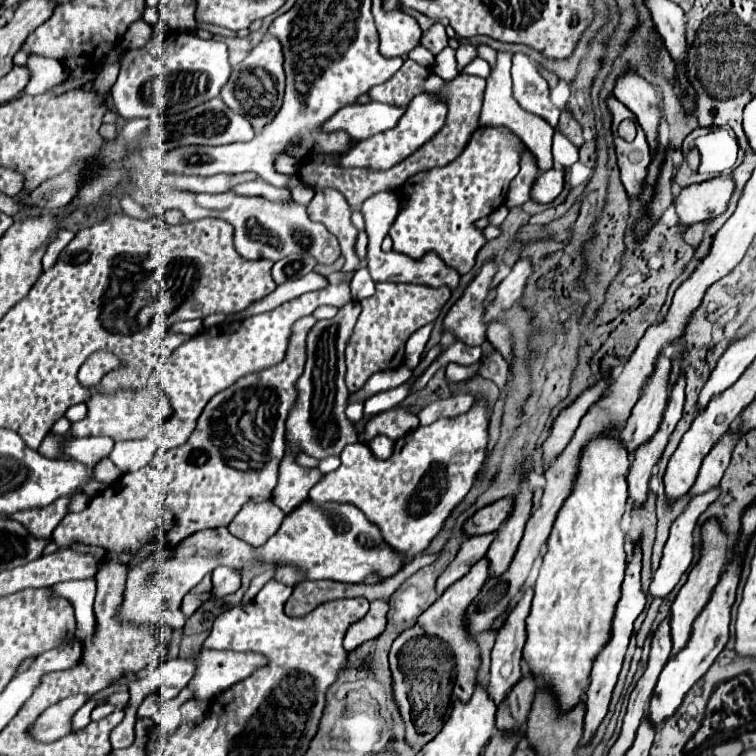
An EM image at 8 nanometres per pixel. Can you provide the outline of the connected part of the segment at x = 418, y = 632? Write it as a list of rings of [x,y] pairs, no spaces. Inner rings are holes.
[[[481,559],[463,579],[451,585],[417,621],[415,627],[403,631],[389,651],[389,665],[393,673],[393,697],[399,705],[405,741],[419,751],[427,741],[433,741],[439,729],[451,715],[453,701],[467,703],[473,695],[477,671],[481,667],[479,647],[473,637],[467,637],[463,629],[463,617],[467,607],[477,597],[479,589],[487,581],[487,559]],[[435,635],[439,639],[415,639]]]

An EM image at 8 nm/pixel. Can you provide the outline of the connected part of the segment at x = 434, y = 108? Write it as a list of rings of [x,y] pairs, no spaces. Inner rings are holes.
[[[421,93],[409,103],[407,113],[401,117],[401,121],[395,129],[389,129],[389,131],[383,131],[379,135],[371,135],[371,137],[359,141],[351,151],[347,151],[343,157],[339,157],[337,163],[341,167],[367,167],[373,171],[387,171],[387,169],[395,167],[399,161],[407,159],[411,153],[415,153],[423,143],[433,139],[445,125],[445,117],[447,117],[447,107],[441,105],[439,101],[433,101],[431,95]]]

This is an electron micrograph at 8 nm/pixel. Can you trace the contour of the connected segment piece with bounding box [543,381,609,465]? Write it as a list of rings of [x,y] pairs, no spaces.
[[[599,381],[595,387],[587,389],[573,405],[569,405],[555,421],[549,439],[543,445],[543,461],[545,465],[549,465],[567,445],[567,441],[571,441],[583,413],[587,413],[587,409],[603,395],[603,389],[607,387],[609,381]]]

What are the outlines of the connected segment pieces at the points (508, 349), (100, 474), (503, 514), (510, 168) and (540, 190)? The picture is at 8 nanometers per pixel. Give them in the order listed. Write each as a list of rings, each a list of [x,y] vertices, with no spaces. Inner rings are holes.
[[[491,321],[487,329],[487,339],[489,343],[503,355],[503,359],[509,363],[509,377],[511,377],[511,361],[513,361],[513,341],[511,341],[511,331],[507,325],[499,321]]]
[[[103,461],[103,463],[99,463],[99,465],[95,467],[93,475],[95,475],[99,481],[103,481],[105,485],[115,485],[123,473],[121,473],[111,461]]]
[[[505,497],[501,501],[495,501],[493,505],[487,505],[485,509],[477,511],[467,523],[465,523],[465,531],[467,535],[483,535],[483,533],[493,533],[497,531],[507,517],[513,511],[513,497]]]
[[[479,127],[455,161],[407,179],[399,189],[405,205],[389,231],[393,251],[405,253],[411,259],[421,259],[433,251],[447,267],[461,275],[469,273],[479,249],[487,243],[483,231],[475,227],[475,221],[505,203],[509,183],[519,173],[521,151],[523,143],[505,127]]]
[[[553,167],[547,173],[541,173],[531,189],[531,197],[537,203],[551,203],[559,197],[565,185],[565,171],[561,167]]]

